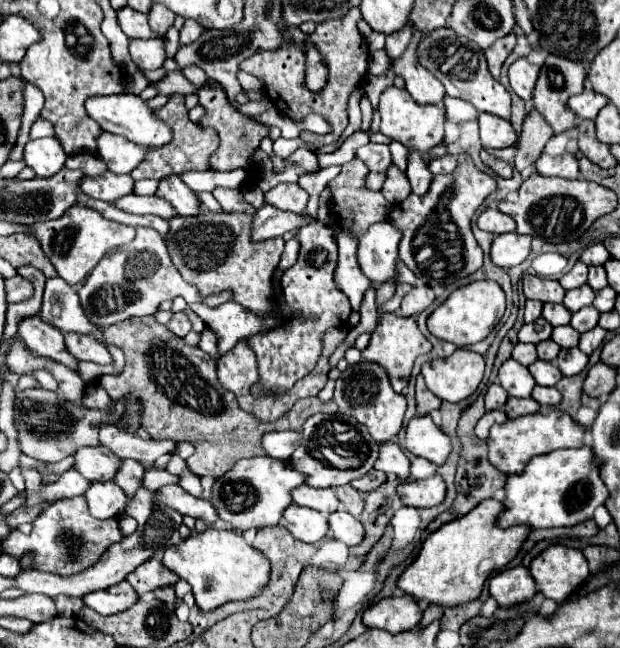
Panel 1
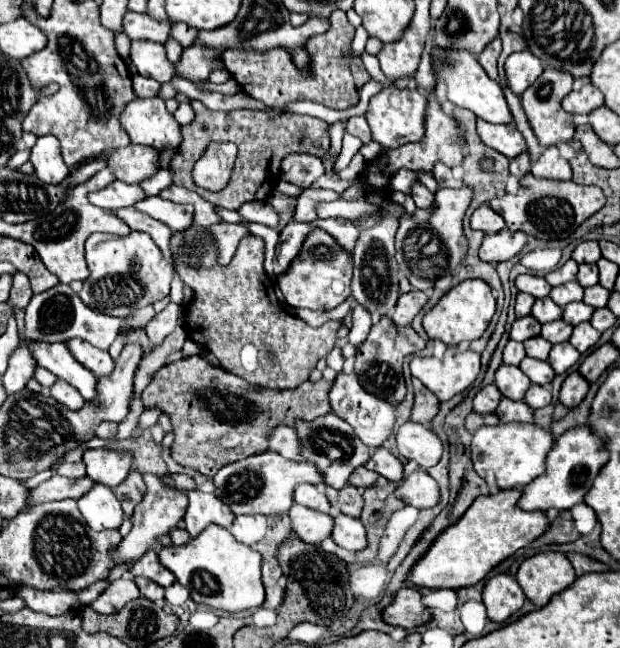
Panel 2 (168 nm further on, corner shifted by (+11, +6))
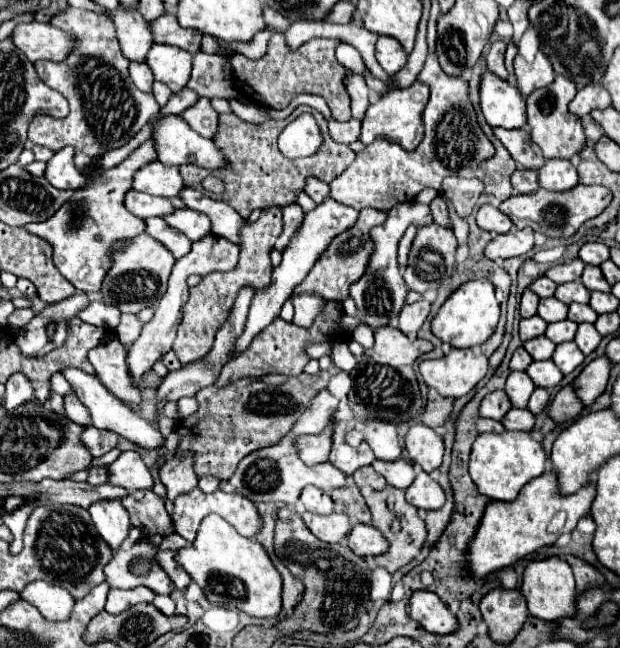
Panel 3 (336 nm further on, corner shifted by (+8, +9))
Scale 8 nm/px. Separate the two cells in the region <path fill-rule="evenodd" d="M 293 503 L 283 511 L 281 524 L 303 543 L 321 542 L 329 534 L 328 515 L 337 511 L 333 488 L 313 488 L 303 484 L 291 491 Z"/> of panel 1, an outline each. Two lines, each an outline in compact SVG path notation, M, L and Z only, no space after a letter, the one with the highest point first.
M303 484L291 491L291 497L294 504L309 507L327 515L337 511L339 505L333 488L313 488Z
M294 502L284 509L281 524L303 543L321 542L329 534L327 514Z

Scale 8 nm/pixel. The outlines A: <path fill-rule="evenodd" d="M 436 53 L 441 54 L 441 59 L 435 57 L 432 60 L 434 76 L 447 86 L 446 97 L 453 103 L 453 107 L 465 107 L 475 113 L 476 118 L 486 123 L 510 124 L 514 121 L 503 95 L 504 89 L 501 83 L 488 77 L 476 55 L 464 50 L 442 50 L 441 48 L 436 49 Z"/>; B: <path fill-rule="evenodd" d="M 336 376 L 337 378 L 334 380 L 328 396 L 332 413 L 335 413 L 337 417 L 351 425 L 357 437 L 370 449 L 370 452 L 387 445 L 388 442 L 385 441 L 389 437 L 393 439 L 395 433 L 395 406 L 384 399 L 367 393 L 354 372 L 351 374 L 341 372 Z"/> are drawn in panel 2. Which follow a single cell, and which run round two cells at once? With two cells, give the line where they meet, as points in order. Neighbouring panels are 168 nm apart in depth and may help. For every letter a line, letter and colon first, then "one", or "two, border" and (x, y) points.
A: one
B: one

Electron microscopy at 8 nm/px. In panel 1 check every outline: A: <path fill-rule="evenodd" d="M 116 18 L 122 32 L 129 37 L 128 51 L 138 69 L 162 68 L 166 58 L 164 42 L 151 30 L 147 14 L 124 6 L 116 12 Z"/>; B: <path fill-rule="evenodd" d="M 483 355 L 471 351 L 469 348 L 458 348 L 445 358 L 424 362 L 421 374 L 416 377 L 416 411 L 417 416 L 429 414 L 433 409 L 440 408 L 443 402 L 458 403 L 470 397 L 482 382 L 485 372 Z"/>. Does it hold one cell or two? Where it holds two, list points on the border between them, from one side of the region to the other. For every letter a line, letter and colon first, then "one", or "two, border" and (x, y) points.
A: two, border (157, 36), (143, 38), (129, 39)
B: two, border (421, 374), (424, 384), (442, 402)

